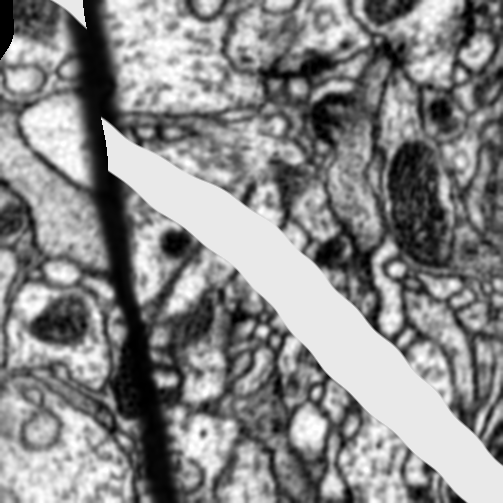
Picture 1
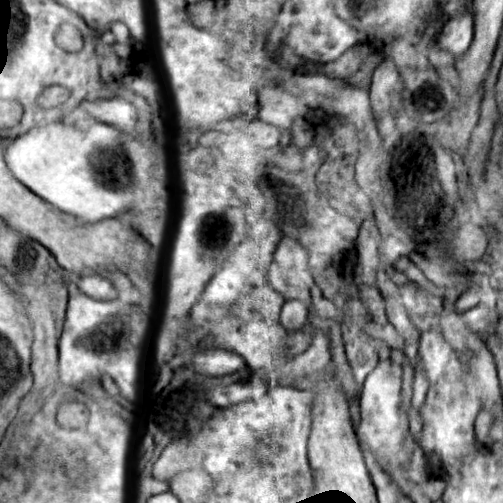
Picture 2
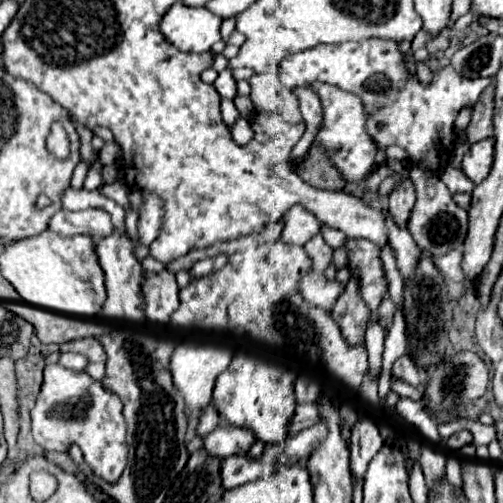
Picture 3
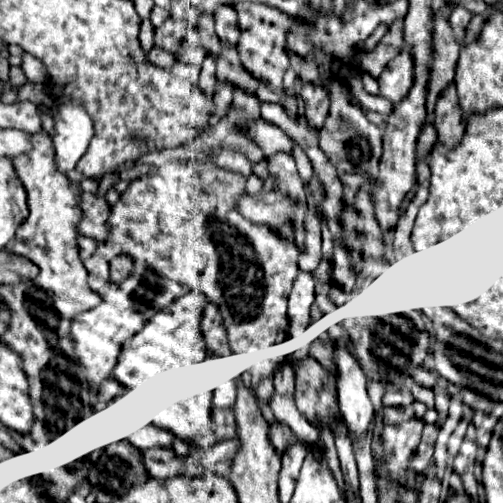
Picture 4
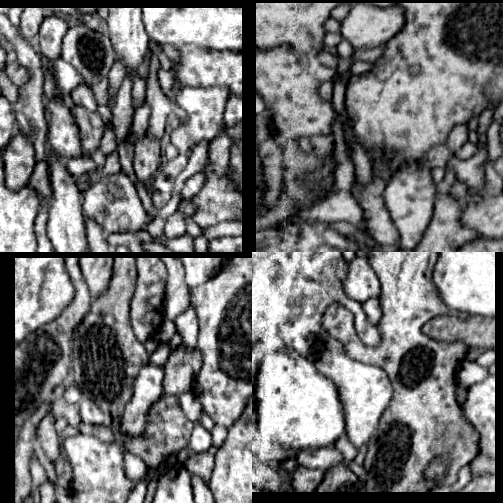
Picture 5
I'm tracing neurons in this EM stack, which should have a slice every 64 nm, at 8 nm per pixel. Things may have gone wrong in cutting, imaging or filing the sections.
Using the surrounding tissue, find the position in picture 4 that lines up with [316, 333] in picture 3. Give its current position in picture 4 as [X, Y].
[247, 248]

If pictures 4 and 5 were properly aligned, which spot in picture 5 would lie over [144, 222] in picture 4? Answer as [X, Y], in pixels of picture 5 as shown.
[319, 271]

